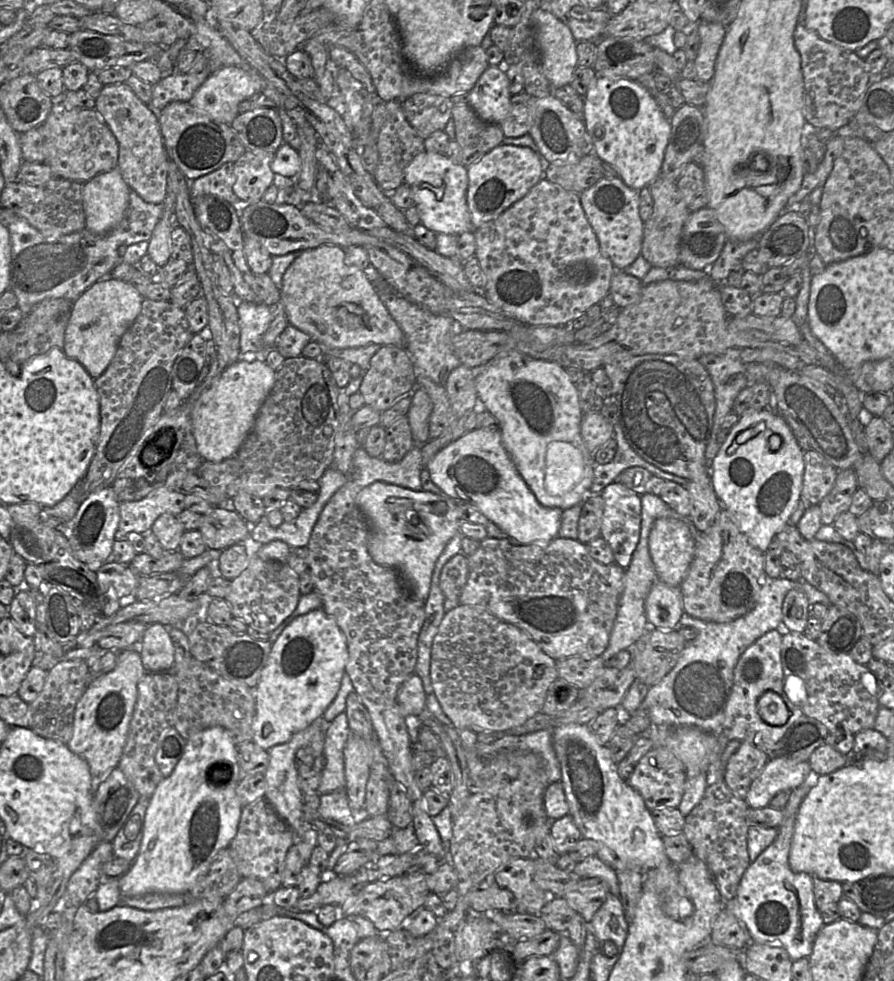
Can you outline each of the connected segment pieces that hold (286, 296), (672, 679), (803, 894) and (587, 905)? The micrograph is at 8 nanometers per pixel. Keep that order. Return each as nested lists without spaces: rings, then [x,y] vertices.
[[[325,244],[303,250],[283,276],[280,305],[289,324],[327,348],[345,349],[369,344],[405,347],[405,336],[389,314],[364,270],[345,262],[344,248]]]
[[[780,577],[763,578],[759,599],[746,615],[726,623],[707,622],[690,616],[685,611],[679,626],[697,631],[694,640],[687,642],[676,665],[660,681],[649,687],[641,709],[644,709],[653,727],[695,726],[711,733],[720,734],[724,711],[733,684],[734,668],[742,653],[767,632],[777,629],[782,623],[782,606],[787,593],[801,589],[810,604],[832,605],[828,596],[805,581],[791,581]]]
[[[784,816],[776,839],[750,863],[742,876],[737,894],[731,901],[732,911],[748,930],[751,942],[782,946],[792,961],[811,955],[814,940],[824,925],[822,914],[815,905],[812,876],[805,872],[792,871],[788,863],[796,816]]]
[[[581,878],[563,898],[571,908],[590,923],[609,892],[609,887],[603,880],[599,878]]]

